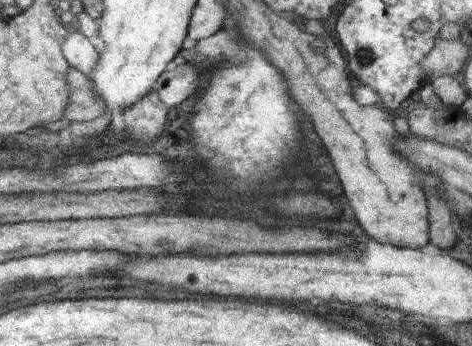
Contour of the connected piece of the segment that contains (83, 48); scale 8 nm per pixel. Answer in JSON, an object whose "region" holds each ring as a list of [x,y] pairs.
{"region":[[[77,28],[71,29],[62,44],[62,53],[71,67],[89,76],[99,56],[93,44]]]}

